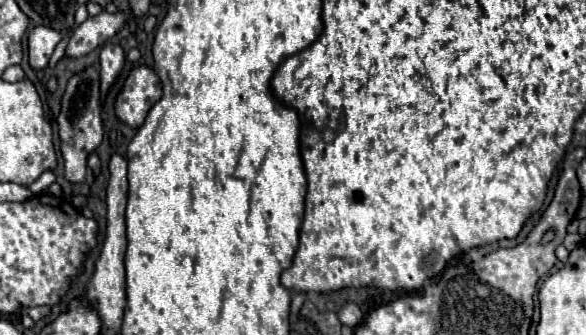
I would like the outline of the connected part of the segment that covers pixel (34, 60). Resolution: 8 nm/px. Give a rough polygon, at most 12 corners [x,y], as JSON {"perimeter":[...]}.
{"perimeter":[[47,26],[29,32],[29,64],[45,68],[61,34]]}

